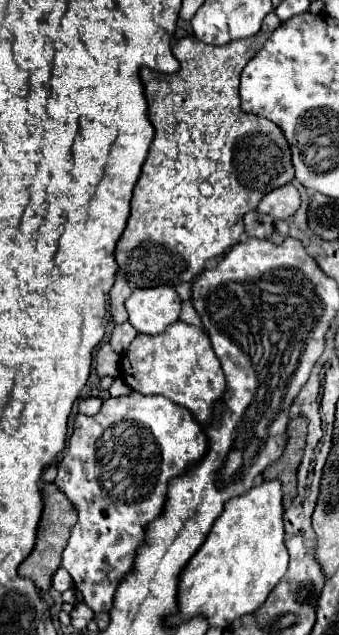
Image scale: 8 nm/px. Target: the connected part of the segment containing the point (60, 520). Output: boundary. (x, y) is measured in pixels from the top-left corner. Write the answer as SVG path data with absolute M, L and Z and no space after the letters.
M43 483L41 485L41 495L43 495L43 515L39 521L39 529L37 529L37 539L35 539L35 547L31 551L31 555L19 565L19 575L21 577L29 577L39 593L47 593L51 587L51 577L53 573L61 567L61 553L67 545L71 527L75 525L75 509L73 505L67 501L67 497L63 497L63 493L53 485L53 483Z

